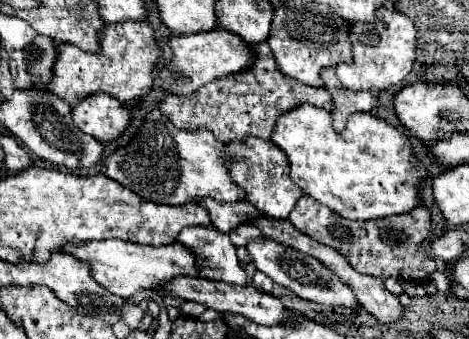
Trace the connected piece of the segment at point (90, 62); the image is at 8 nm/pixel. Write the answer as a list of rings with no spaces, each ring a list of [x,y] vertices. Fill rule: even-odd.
[[[123,21],[109,23],[99,33],[99,51],[85,53],[75,45],[55,43],[57,59],[53,63],[53,75],[49,81],[49,91],[73,105],[77,99],[91,93],[107,93],[115,99],[131,101],[143,97],[153,83],[153,69],[159,61],[159,51],[155,47],[153,29],[145,21]]]

